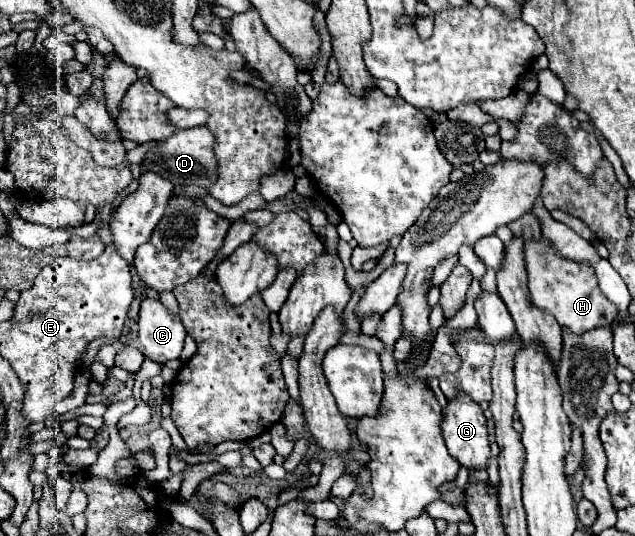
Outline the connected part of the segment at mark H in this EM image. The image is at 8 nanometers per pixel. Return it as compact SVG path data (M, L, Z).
M543 238L539 242L525 242L523 254L529 294L537 308L549 312L563 328L569 328L575 334L613 324L617 318L617 308L599 292L597 276L589 264L577 264L555 256L551 244Z

